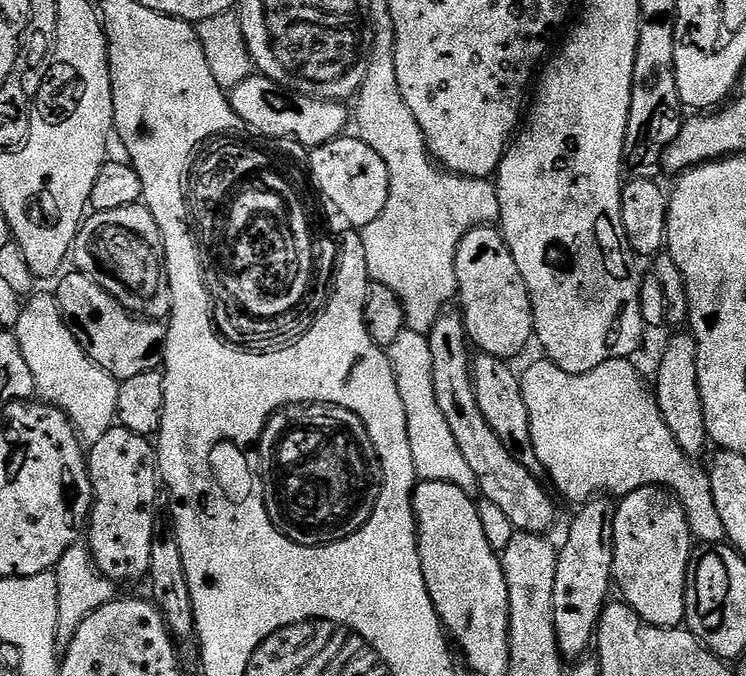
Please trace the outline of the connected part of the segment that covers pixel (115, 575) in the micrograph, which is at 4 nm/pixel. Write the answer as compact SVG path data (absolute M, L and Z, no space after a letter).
M113 426L86 452L94 499L86 525L86 547L96 567L113 582L144 580L150 570L150 546L158 527L158 465L153 441Z

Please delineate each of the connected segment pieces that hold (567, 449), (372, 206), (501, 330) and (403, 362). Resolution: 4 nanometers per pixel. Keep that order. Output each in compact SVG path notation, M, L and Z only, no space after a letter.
M540 358L537 364L529 366L525 372L519 377L521 389L524 391L526 407L529 411L530 435L533 438L534 450L537 451L538 459L542 462L547 472L547 479L550 481L551 487L557 493L561 492L568 500L580 500L579 502L587 502L597 494L607 494L612 498L623 498L629 496L634 490L639 488L651 488L653 486L663 486L675 499L680 501L680 505L684 507L684 513L688 515L688 525L692 531L693 537L697 541L700 540L704 546L715 546L725 539L724 527L718 518L718 510L714 506L714 498L712 497L712 478L707 471L704 472L699 468L697 461L693 457L687 456L685 452L678 446L678 442L674 442L674 434L670 434L670 426L666 426L666 422L660 413L660 407L656 401L653 389L644 385L644 380L640 377L638 369L632 365L631 359L611 360L610 362L602 362L602 366L598 366L594 370L590 370L581 376L574 374L566 374L560 367L553 364L547 358Z
M345 134L338 140L332 140L311 149L308 157L308 171L315 191L325 196L340 211L340 216L353 229L363 230L382 214L390 190L390 178L386 162L366 146L359 138Z
M496 226L471 228L462 238L456 255L456 283L458 285L458 304L462 309L464 329L468 332L469 341L480 347L479 351L486 356L496 356L500 360L511 361L529 343L534 340L532 331L532 303L526 290L526 282L522 282L522 274L518 274L518 266L514 266L514 254L504 241L504 234Z
M405 327L398 339L386 350L388 360L394 370L394 378L398 382L398 394L402 394L402 406L406 410L406 431L410 433L410 451L414 453L414 470L420 480L430 482L450 482L469 494L479 493L478 478L474 478L474 470L462 458L462 450L458 450L458 442L454 442L454 434L438 407L438 398L434 396L434 358L430 354L430 342L427 336L418 334Z

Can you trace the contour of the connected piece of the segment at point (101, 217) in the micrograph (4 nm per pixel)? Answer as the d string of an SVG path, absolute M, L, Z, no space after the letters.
M143 203L118 210L92 212L80 226L74 245L75 271L86 274L127 312L163 321L172 311L168 274L164 271L162 230Z

